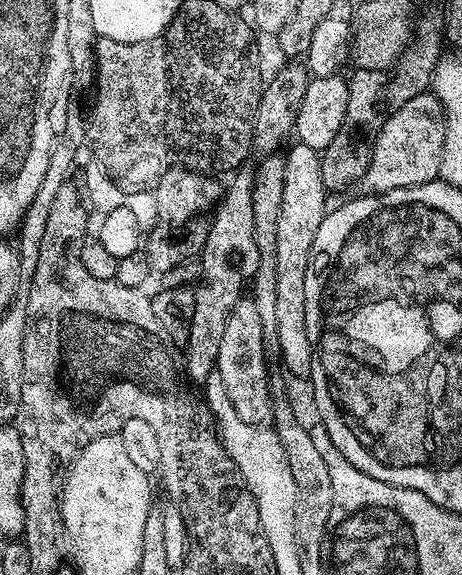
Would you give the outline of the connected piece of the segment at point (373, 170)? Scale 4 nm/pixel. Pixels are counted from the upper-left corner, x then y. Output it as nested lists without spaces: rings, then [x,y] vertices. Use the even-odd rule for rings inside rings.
[[[434,93],[410,97],[410,101],[406,101],[406,105],[402,105],[402,109],[398,109],[386,125],[382,125],[370,165],[360,178],[359,190],[369,195],[381,195],[394,189],[437,182],[445,145],[446,113],[442,101],[438,101]]]

